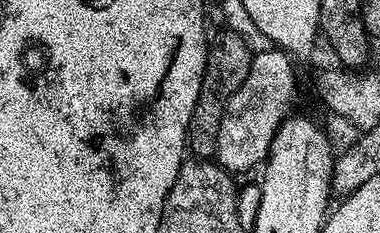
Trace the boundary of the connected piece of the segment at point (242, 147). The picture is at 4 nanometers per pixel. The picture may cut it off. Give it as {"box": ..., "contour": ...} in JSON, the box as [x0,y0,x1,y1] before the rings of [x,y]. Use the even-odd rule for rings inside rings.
{"box":[215,49,297,173],"contour":[[[280,49],[268,50],[258,50],[254,54],[247,81],[243,81],[231,101],[227,101],[221,118],[215,159],[230,173],[249,171],[257,166],[260,168],[269,158],[275,133],[294,110],[293,98],[297,95],[294,60]]]}

